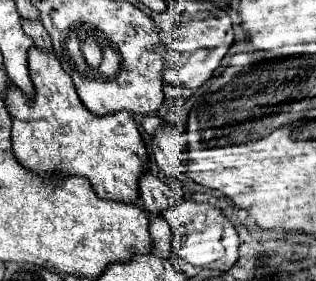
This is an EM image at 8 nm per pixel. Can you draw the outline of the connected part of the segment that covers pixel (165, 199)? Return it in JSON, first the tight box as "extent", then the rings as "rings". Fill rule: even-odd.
{"extent":[138,171,180,213],"rings":[[[146,171],[140,177],[138,189],[140,189],[142,203],[150,213],[162,213],[164,209],[168,209],[180,201],[180,197],[176,197],[174,191],[164,181],[160,181],[156,175],[152,175],[150,171]]]}

